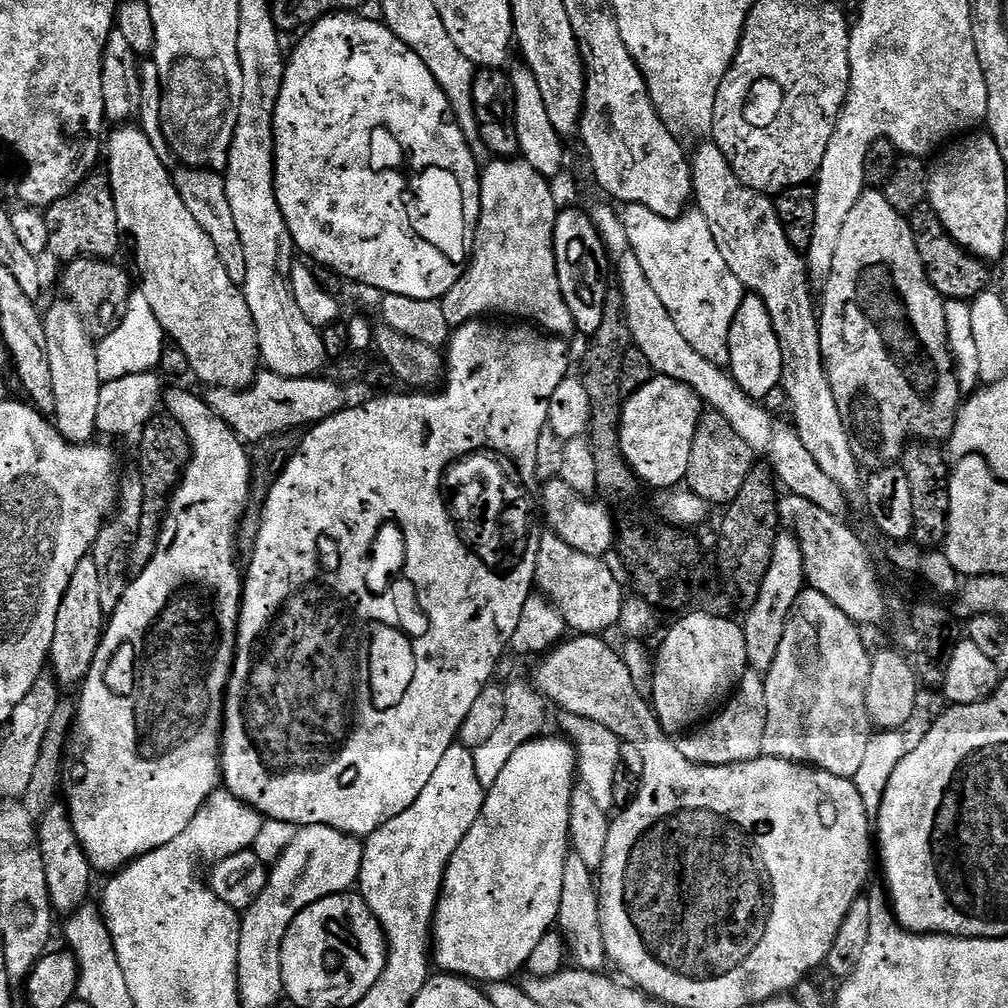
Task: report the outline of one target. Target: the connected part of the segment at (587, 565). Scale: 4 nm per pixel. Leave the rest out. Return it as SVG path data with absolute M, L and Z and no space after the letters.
M548 532L541 538L535 578L539 593L554 604L573 633L601 635L619 623L626 601L624 586L601 557L582 554L555 533Z

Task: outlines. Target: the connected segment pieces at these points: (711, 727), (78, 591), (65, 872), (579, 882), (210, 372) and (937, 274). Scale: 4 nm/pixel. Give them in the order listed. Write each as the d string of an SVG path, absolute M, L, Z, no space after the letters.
M751 670L745 672L740 685L728 697L726 703L695 730L681 735L676 740L678 750L692 764L726 766L750 762L764 755L762 734L766 730L766 686L764 676Z
M91 558L78 562L73 578L58 608L58 618L54 622L54 642L50 653L50 672L61 689L67 690L71 684L83 685L88 677L94 654L98 654L100 640L104 636L106 616L102 612L98 583L98 566Z
M55 802L46 814L42 814L36 825L38 842L42 850L42 866L46 866L46 886L50 890L50 902L57 913L76 912L89 899L88 883L94 877L94 869L86 858L74 834L74 826L68 817L68 806L64 802Z
M570 852L562 872L562 895L559 903L557 925L567 935L565 938L571 959L581 971L600 972L608 959L602 937L599 891L591 868L577 854Z
M120 126L116 133L108 140L108 169L106 175L112 193L114 194L114 210L118 210L118 226L121 233L132 243L132 252L136 255L136 272L140 275L138 288L144 291L144 300L148 303L148 312L154 318L158 318L160 323L159 329L165 337L168 336L173 345L183 350L188 359L188 366L191 375L197 376L208 388L249 388L257 378L262 368L260 359L260 347L258 346L258 330L254 326L254 318L250 314L250 306L246 302L241 285L230 282L230 274L226 274L226 266L222 266L222 258L218 258L218 250L214 250L214 242L210 238L210 234L206 234L206 230L202 230L202 226L198 226L198 221L194 219L194 214L190 214L190 210L186 210L186 202L182 202L182 198L176 189L176 181L173 173L168 173L168 168L164 165L164 156L158 150L154 150L154 146L150 142L150 138L144 133L143 127L128 128L132 126Z
M921 206L910 213L910 223L914 242L918 246L918 254L922 258L922 266L930 278L936 292L942 293L945 300L967 300L980 295L989 287L989 265L980 257L963 251L955 244L952 237L945 232L942 222L934 214L931 206Z

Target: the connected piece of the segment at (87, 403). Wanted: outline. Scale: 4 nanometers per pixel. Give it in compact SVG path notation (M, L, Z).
M61 298L43 313L44 325L46 326L46 348L49 355L50 374L53 375L53 389L55 410L52 420L56 428L68 441L73 444L91 443L95 437L97 426L97 414L99 395L103 380L98 374L97 347L87 323L81 316L72 301Z

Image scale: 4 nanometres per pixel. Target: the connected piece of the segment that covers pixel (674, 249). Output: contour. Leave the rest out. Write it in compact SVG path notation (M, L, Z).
M627 205L623 209L622 219L626 226L626 234L630 238L632 252L642 262L642 270L646 270L646 278L650 278L650 286L654 286L658 298L662 298L662 306L670 310L678 330L682 330L682 338L694 346L702 358L724 366L730 358L728 335L734 322L734 314L738 314L738 306L746 295L746 289L740 280L726 266L726 258L722 258L722 250L718 250L718 242L714 242L714 234L710 234L710 222L706 222L699 210L685 211L677 220L654 214L654 210L646 210L646 206Z

